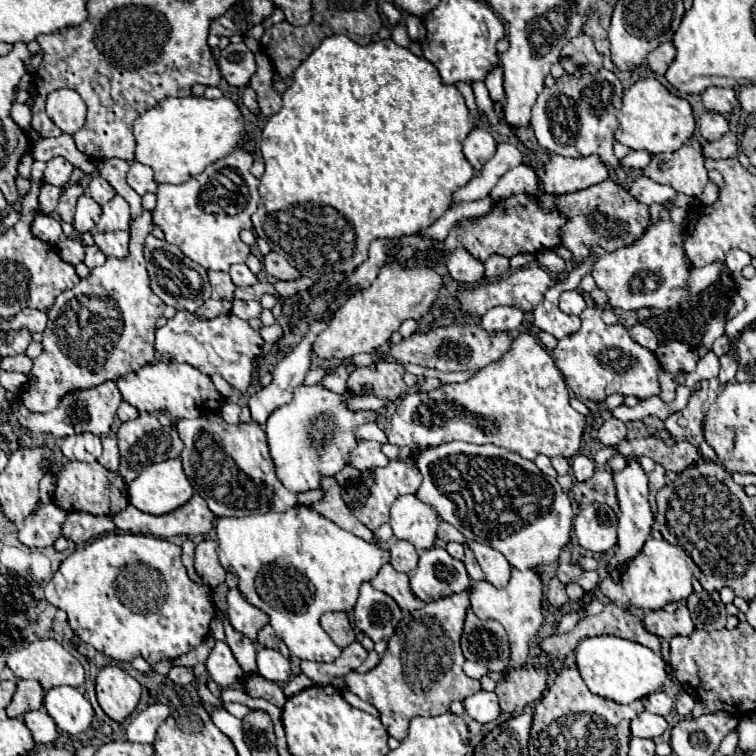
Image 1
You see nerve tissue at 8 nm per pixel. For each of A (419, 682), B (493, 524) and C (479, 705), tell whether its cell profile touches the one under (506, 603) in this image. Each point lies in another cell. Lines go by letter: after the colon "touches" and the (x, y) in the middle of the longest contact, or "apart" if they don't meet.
A: touches (469, 597)
B: touches (523, 570)
C: apart

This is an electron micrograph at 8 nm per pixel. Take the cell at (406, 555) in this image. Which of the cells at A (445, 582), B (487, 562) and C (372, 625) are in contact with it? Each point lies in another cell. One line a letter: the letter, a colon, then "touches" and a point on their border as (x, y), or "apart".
A: touches (417, 563)
B: apart
C: apart

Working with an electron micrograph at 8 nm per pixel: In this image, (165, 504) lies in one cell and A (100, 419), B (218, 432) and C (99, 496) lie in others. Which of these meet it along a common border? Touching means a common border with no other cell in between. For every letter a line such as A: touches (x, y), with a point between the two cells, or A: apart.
A: apart
B: touches (186, 475)
C: touches (127, 493)

